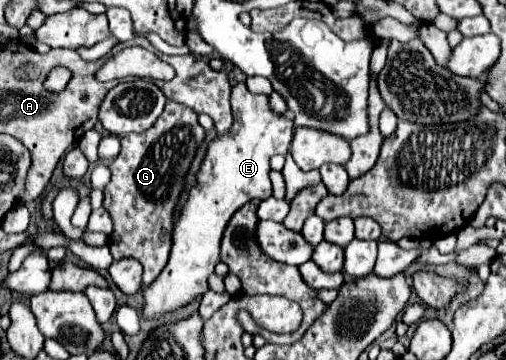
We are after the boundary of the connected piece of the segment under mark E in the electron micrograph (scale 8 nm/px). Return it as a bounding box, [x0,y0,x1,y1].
[143,82,293,318]

